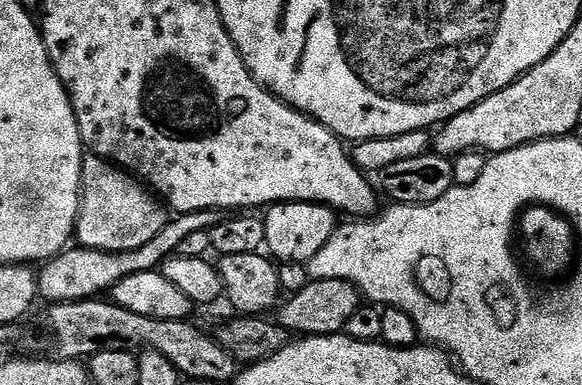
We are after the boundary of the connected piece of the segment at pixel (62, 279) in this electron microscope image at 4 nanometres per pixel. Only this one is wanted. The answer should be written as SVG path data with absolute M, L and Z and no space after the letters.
M202 210L180 214L172 217L165 224L165 228L161 228L161 232L153 236L153 240L141 244L141 248L133 248L125 252L90 250L87 246L80 245L62 250L56 258L48 258L38 267L38 297L42 301L44 298L44 303L54 304L56 302L80 302L86 298L106 295L125 276L133 276L133 272L159 270L163 263L178 251L180 244L192 232L210 232L214 226L223 222L224 217L222 210Z

